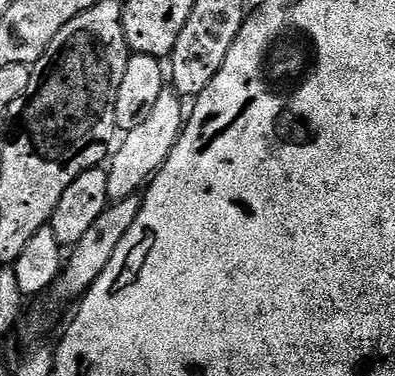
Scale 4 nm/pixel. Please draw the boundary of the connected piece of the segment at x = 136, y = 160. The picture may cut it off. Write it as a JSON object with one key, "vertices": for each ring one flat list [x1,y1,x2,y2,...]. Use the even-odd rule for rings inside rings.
{"vertices":[[166,89,161,91,160,94,158,91,154,95,151,105,147,108,147,113,140,117,138,124,133,129,122,135,123,143,121,143,121,138,110,155,106,171,111,202,125,200,129,196,139,194,155,177,155,173,165,164,169,152,173,152,179,135,183,133,185,125,184,99,176,94,174,89]]}

